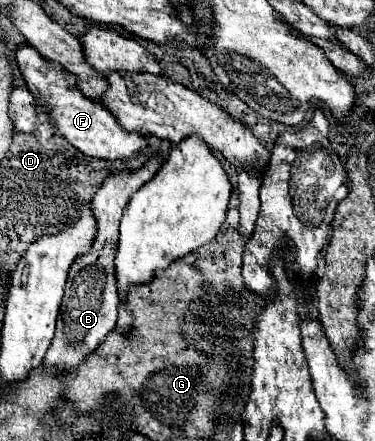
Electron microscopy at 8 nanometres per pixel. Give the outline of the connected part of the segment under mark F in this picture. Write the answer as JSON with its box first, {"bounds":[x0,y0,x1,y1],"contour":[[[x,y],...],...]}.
{"bounds":[17,46,149,162],"contour":[[[23,46],[17,52],[17,64],[21,68],[21,74],[29,90],[39,98],[41,104],[49,108],[49,116],[51,116],[51,122],[57,126],[57,132],[65,140],[69,140],[69,144],[79,148],[85,156],[93,156],[109,162],[131,160],[149,146],[147,138],[135,132],[123,130],[123,126],[117,122],[117,118],[113,118],[113,114],[109,114],[105,106],[85,98],[81,90],[77,90],[77,78],[73,78],[73,74],[69,74],[55,62],[45,60],[35,48]]]}

